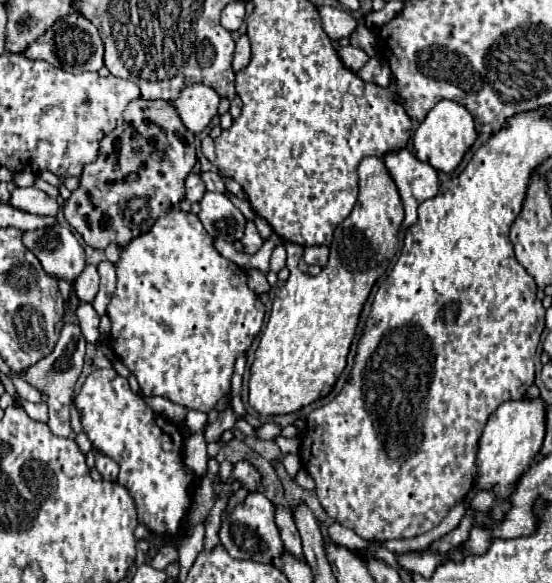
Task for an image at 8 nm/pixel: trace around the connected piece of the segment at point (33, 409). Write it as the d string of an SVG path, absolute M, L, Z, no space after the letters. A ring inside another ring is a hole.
M20 399L20 403L22 403L22 407L26 409L26 413L28 413L34 421L40 421L40 423L46 423L46 421L48 421L48 407L46 407L44 401L42 401L42 403L31 403Z

